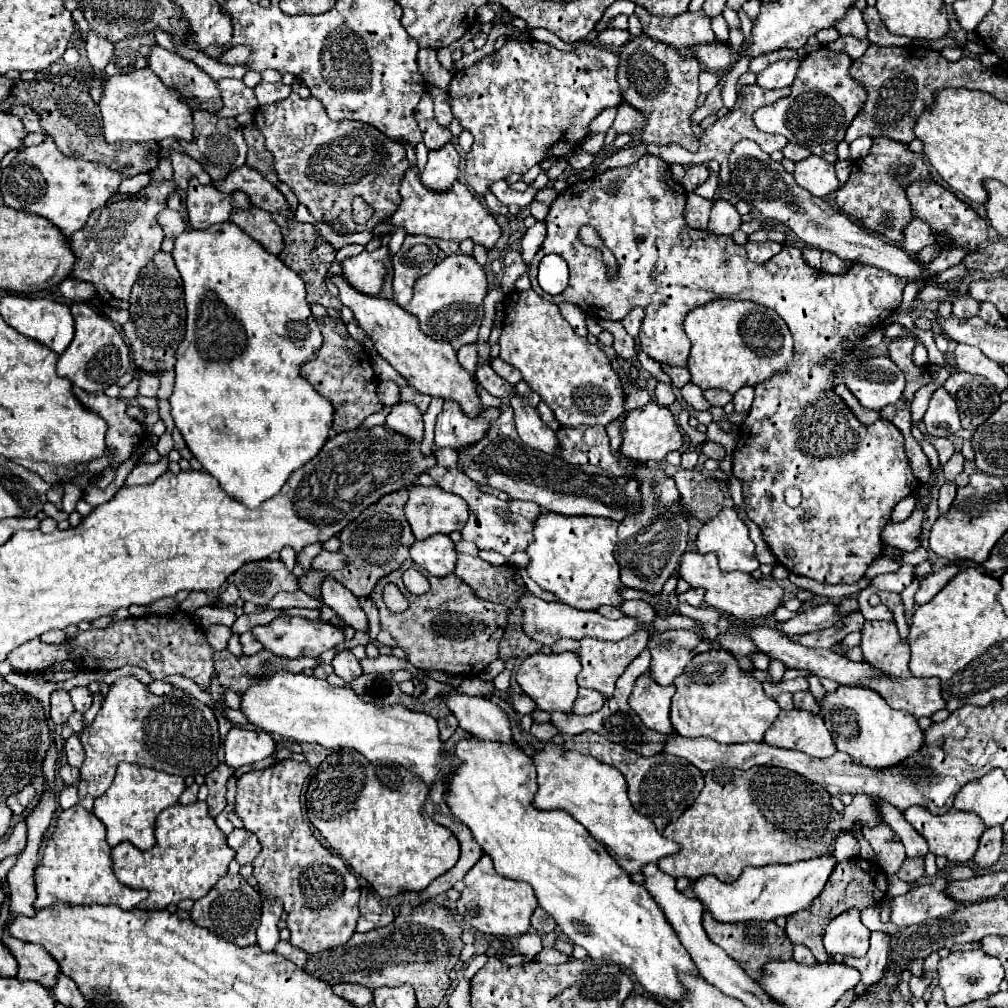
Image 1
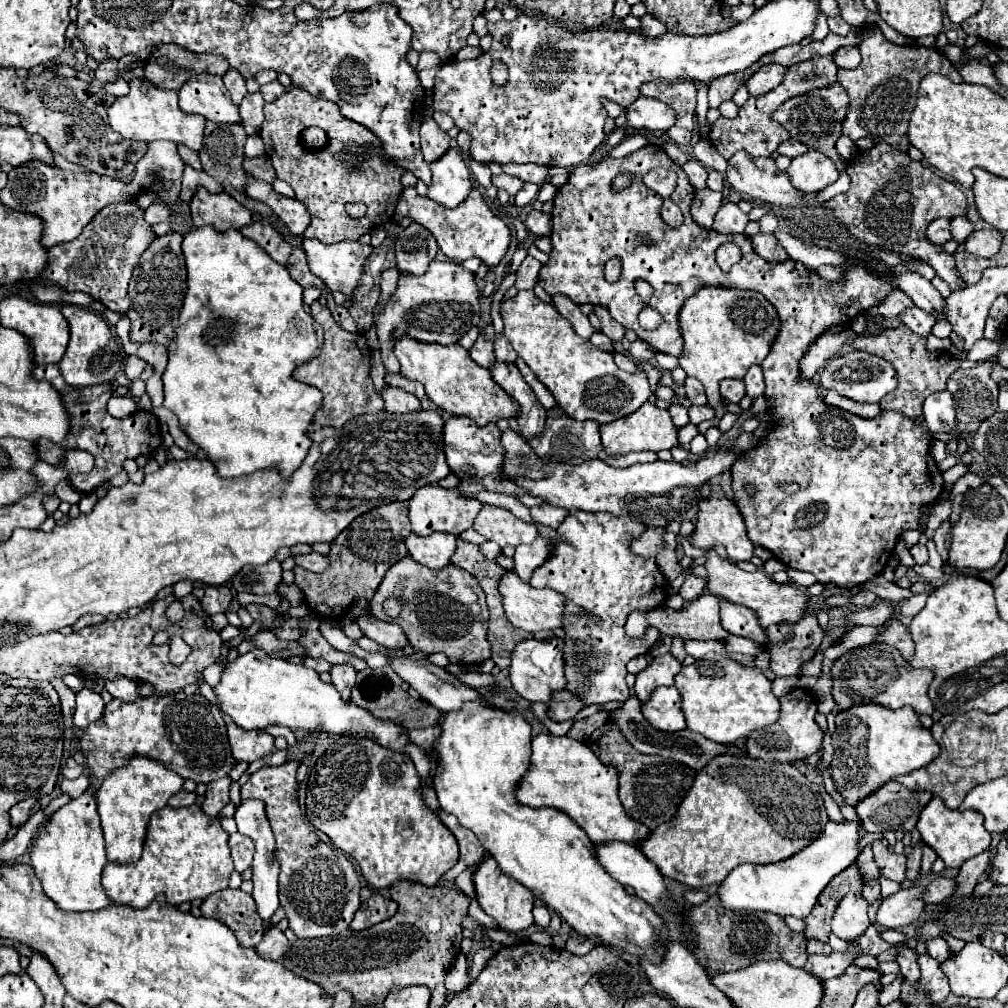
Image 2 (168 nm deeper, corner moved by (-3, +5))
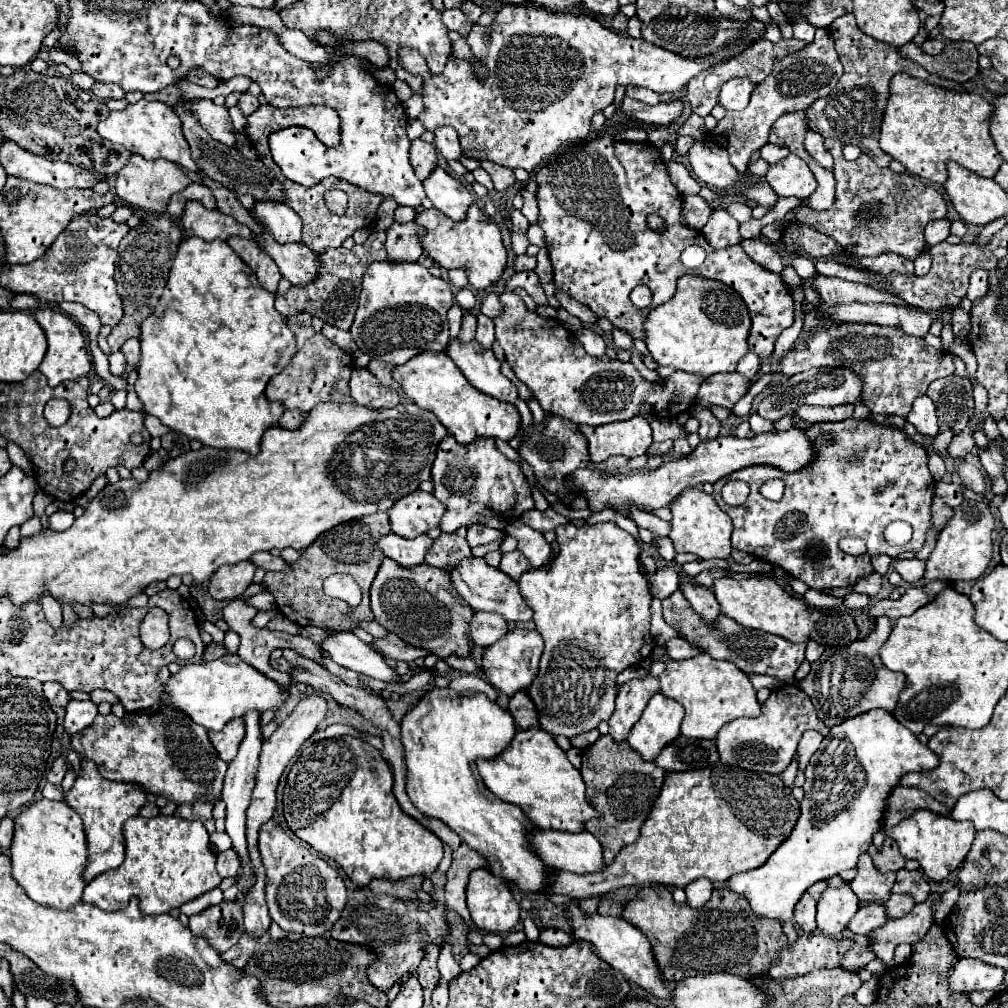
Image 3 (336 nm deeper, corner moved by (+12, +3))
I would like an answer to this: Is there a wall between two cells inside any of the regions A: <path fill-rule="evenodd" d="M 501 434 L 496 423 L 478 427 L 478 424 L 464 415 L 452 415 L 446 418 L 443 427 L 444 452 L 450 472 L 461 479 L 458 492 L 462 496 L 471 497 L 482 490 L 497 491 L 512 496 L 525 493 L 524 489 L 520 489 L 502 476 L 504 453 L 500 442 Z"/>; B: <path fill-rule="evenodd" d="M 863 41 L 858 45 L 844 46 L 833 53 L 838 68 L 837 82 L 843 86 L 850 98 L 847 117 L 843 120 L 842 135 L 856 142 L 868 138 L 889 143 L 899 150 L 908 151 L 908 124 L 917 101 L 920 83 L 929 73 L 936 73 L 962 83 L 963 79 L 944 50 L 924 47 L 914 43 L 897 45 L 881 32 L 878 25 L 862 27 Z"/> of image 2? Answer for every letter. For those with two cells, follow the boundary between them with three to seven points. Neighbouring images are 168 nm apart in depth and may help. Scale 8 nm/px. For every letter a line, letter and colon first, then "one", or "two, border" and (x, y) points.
A: one
B: two, border (858, 47), (861, 58), (858, 65), (838, 68)

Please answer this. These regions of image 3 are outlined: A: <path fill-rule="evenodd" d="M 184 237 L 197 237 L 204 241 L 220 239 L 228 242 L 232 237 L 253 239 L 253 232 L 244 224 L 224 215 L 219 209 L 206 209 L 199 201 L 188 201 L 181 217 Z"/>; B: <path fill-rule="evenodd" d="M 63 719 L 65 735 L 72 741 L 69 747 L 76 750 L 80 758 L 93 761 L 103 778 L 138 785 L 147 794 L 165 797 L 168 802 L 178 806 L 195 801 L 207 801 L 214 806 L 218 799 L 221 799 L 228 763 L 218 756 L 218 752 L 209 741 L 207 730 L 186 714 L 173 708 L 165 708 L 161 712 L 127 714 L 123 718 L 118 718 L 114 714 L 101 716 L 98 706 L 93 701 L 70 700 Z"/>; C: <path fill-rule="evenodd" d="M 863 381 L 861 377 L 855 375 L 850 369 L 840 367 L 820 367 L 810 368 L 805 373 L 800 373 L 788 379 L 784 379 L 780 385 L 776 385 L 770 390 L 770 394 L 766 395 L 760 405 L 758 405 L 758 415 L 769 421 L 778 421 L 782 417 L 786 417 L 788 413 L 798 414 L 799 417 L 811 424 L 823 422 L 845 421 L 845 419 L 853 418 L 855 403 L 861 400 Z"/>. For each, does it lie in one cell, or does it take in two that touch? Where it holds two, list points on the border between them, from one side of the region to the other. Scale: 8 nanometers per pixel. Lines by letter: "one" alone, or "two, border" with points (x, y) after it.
A: one
B: two, border (98, 715), (87, 727), (69, 737)
C: two, border (854, 404), (844, 403), (837, 406), (802, 405), (795, 413)

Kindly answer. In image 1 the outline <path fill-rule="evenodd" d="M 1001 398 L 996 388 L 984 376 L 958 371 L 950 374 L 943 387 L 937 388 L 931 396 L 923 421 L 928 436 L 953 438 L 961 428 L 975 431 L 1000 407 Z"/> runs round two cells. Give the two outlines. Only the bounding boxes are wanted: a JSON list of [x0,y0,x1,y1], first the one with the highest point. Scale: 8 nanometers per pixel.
[[943,371,1000,431],[923,387,961,438]]

